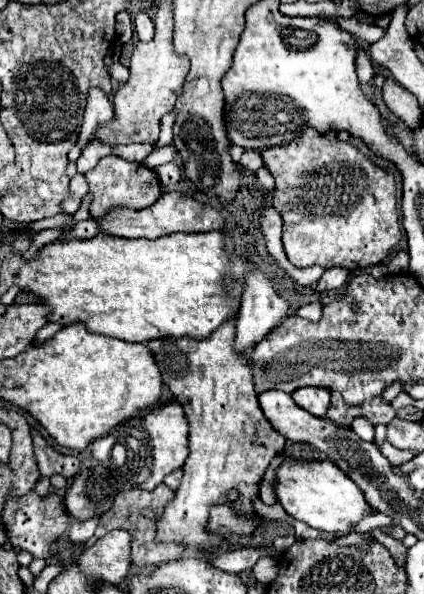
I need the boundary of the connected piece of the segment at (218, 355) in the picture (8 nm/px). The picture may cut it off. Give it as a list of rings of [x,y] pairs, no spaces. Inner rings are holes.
[[[235,320],[217,328],[207,340],[191,340],[191,338],[163,338],[151,340],[149,348],[153,348],[155,360],[163,374],[163,382],[175,394],[179,404],[185,408],[185,418],[189,422],[189,458],[183,466],[183,480],[175,498],[165,506],[159,522],[157,522],[157,542],[173,542],[183,546],[185,550],[195,550],[197,554],[219,554],[219,550],[227,544],[221,534],[209,530],[209,512],[215,504],[223,504],[237,512],[255,512],[253,500],[259,498],[259,482],[269,466],[269,462],[283,452],[285,438],[269,424],[265,414],[261,412],[257,394],[253,390],[251,368],[245,356],[235,356],[231,352],[231,340],[235,338]],[[237,490],[237,500],[231,502],[227,492]]]

